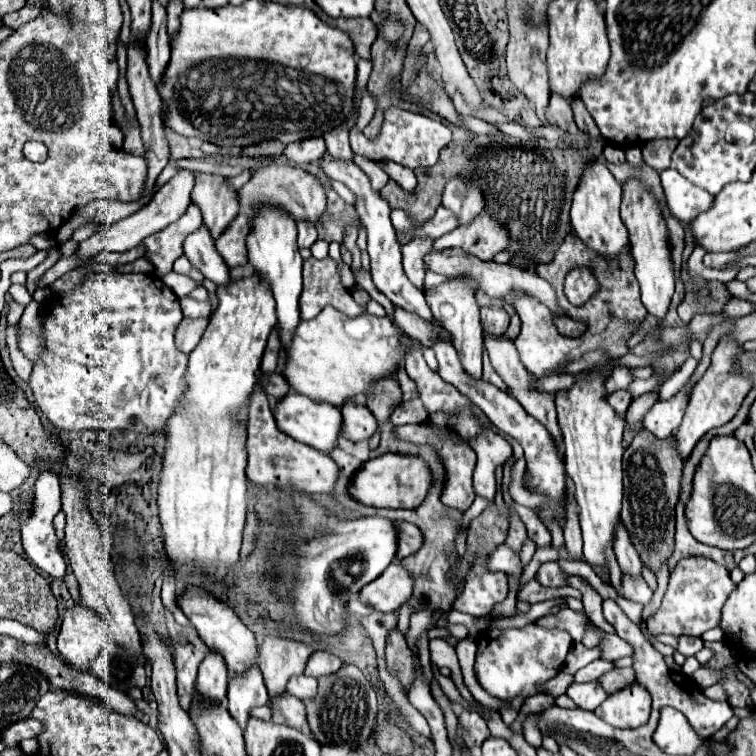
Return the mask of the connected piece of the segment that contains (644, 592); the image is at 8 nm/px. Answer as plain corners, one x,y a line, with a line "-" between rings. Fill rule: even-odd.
623,576
623,592
621,596
633,602
641,602
641,604
649,604
649,596
653,596
653,592
649,590
649,586
645,584
645,580
635,580
629,576

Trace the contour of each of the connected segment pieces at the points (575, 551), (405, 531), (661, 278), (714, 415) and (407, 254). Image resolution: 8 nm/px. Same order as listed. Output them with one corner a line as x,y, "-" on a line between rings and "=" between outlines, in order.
571,484
567,486
567,518
565,518
565,526
563,526
565,548
567,548
571,560
581,560
583,540
581,540
581,528
579,528
579,518
577,518
577,502
575,502
573,494
569,494
569,492
571,492
=
395,522
395,528
399,528
399,556
397,558
403,560
421,548
423,536
419,528
409,522
=
627,180
623,184
623,204
621,204
621,218
629,230
631,242
631,256
635,260
635,276
641,286
641,300
643,306
651,316
659,322
665,320
671,296
673,296
673,262
669,256
669,242
667,242
667,226
661,218
661,210
657,202
651,198
653,194
649,188
639,184
637,180
=
721,338
713,356
711,356
711,366
707,368
707,372
703,374
703,378
695,384
693,392
691,392
691,400
687,404
687,410
685,410
685,416
683,416
683,422
679,426
679,430
675,432
675,438
677,438
677,452
681,456
681,460
685,462
693,448
697,446
697,442
713,428
717,426
723,426
727,422
733,420
735,412
741,408
741,402
743,398
747,396
747,392
751,390
751,384
739,376
739,370
737,364
735,364
735,356
737,352
741,352
743,348
733,344
731,338
=
411,240
401,246
403,252
403,270
411,284
423,286
425,278
425,266
423,266
423,256
431,250
433,240

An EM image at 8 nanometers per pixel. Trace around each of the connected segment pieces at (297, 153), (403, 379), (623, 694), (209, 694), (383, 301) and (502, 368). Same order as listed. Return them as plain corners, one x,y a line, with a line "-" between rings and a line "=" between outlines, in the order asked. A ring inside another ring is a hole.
311,138
295,144
287,144
283,150
283,156
295,164
295,166
305,166
315,160
319,160
325,154
325,142
323,138
=
400,367
397,372
397,379
402,390
403,401
414,399
418,396
415,383
409,378
404,367
=
639,682
609,694
607,700
595,708
595,714
615,728
639,728
649,720
649,712
651,694
=
211,650
199,666
199,676
197,676
197,684
195,684
197,694
207,702
225,704
227,684
229,684
229,672
223,662
223,656
219,656
215,650
=
360,268
354,272
354,277
356,284
362,287
372,299
376,300
385,308
386,315
389,318
393,317
393,305
391,301
375,287
370,272
=
483,332
483,342
485,342
485,350
489,352
489,358
491,358
491,364
495,368
495,372
501,376
501,380
507,384
511,396
515,396
519,400
519,404
531,414
535,416
553,436
555,436
555,442
557,446
561,444
561,432
559,432
559,426
557,426
557,412
555,412
555,396
549,394
549,392
541,392
537,390
533,384
535,380
529,376
529,372
523,368
521,360
519,360
519,354
517,354
517,348
515,344
505,338
505,336
497,336
497,334
491,334
491,332

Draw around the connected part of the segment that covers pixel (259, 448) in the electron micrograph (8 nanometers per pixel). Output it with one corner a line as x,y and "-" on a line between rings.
255,390
251,396
249,422
247,422
247,454
249,454
247,476
255,484
261,486
293,484
295,488
307,494
333,494
335,490
339,476
339,466
335,464
335,460
329,454
319,452
317,448
311,448
309,444
297,442
291,436
283,434
277,428
275,418
269,410
267,396
259,390

